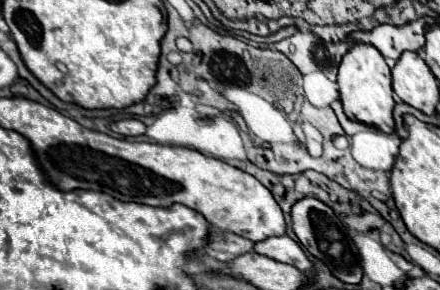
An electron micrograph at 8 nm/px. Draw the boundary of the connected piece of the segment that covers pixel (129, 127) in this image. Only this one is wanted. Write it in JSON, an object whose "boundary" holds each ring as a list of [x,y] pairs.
{"boundary":[[[123,119],[123,121],[117,121],[111,125],[111,131],[113,133],[119,133],[123,137],[139,137],[139,135],[145,135],[145,125],[139,121],[139,119]]]}

